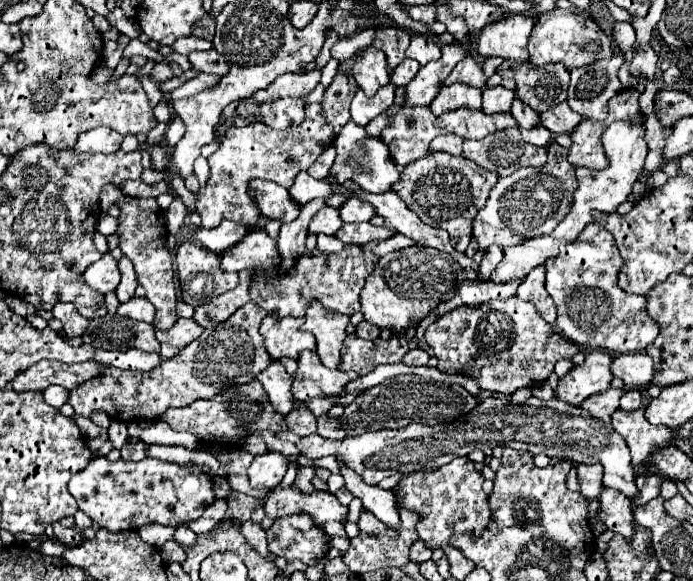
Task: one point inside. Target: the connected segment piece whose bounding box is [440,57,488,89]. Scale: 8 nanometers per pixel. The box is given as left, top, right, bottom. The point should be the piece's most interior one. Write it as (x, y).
(469, 71)

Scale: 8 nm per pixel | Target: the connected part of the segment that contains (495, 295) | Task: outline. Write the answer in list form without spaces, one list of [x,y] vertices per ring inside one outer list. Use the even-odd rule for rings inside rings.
[[[474,281],[474,283],[462,283],[460,289],[456,291],[456,295],[446,301],[446,303],[440,303],[436,309],[432,309],[430,313],[436,315],[436,317],[442,317],[444,313],[460,307],[460,305],[482,305],[482,303],[488,303],[488,301],[494,301],[494,299],[510,299],[512,295],[516,295],[516,289],[518,289],[520,281],[512,281],[510,285],[494,285],[492,281]]]

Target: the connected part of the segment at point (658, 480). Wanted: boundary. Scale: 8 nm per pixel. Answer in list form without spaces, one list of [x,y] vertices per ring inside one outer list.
[[[652,473],[652,475],[638,475],[636,477],[636,485],[640,489],[640,497],[636,497],[634,503],[646,503],[646,501],[658,497],[662,481],[664,481],[664,477],[656,475],[656,473]]]

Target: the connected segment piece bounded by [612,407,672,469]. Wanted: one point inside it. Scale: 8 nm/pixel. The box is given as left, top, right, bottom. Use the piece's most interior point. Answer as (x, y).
(642, 438)

